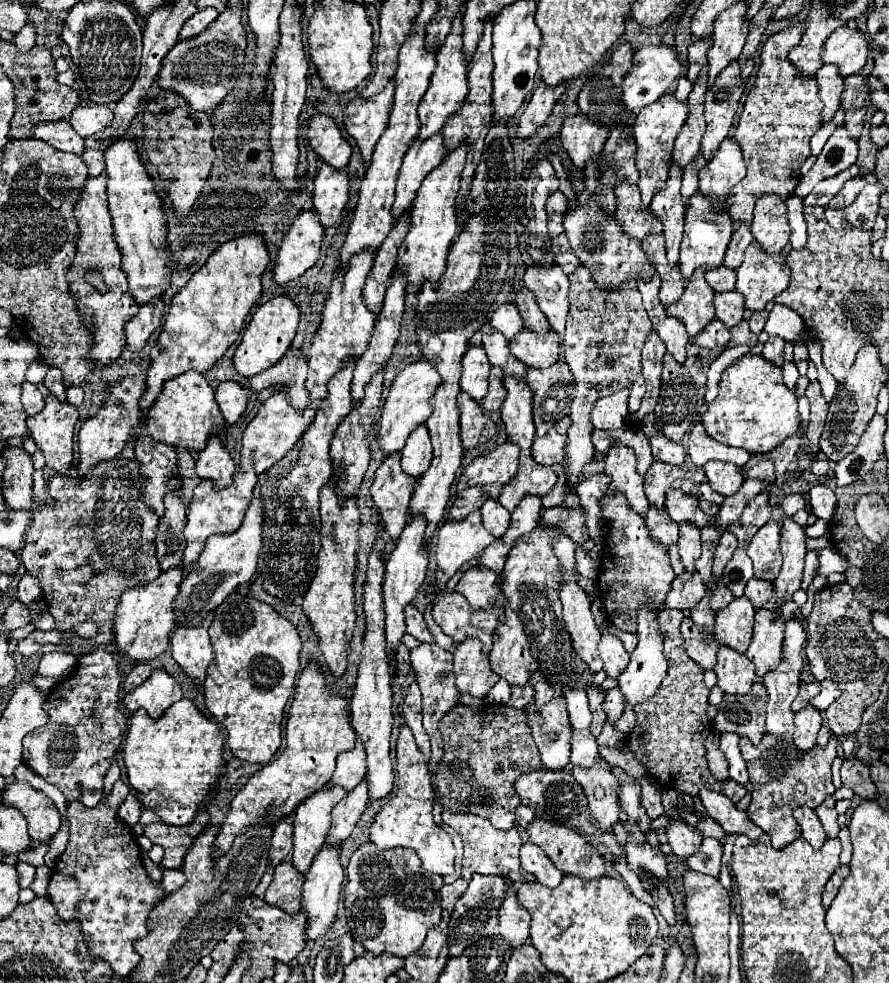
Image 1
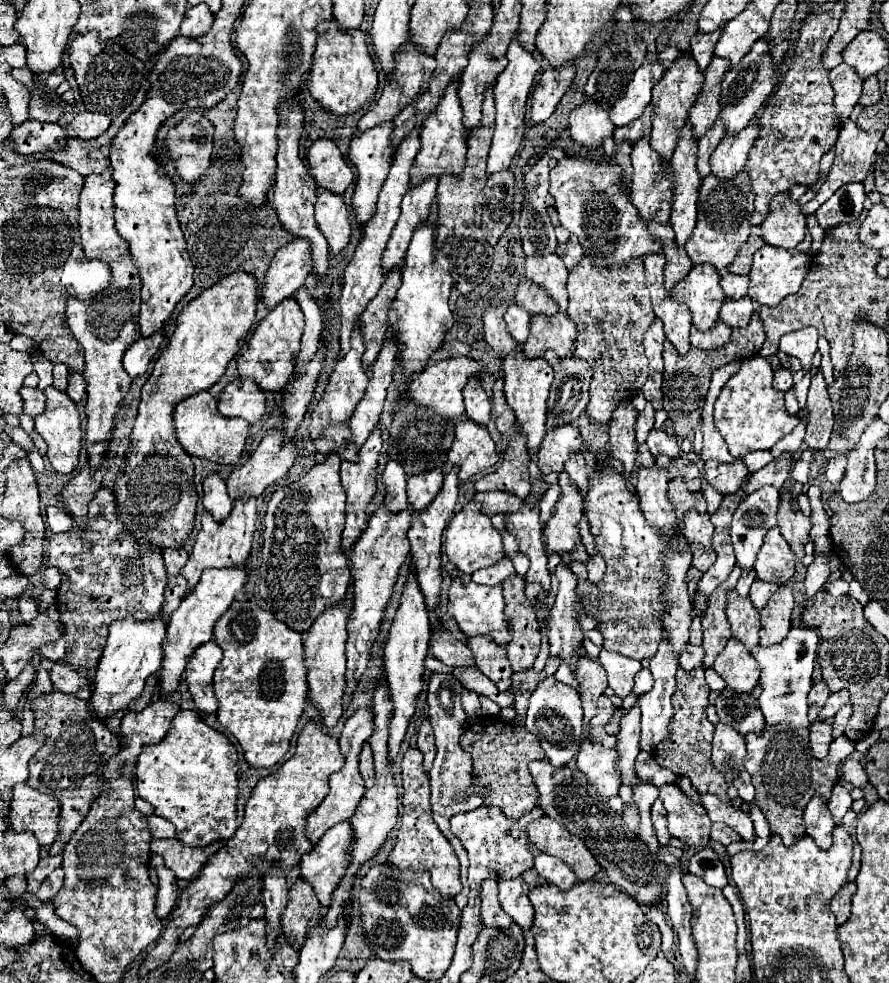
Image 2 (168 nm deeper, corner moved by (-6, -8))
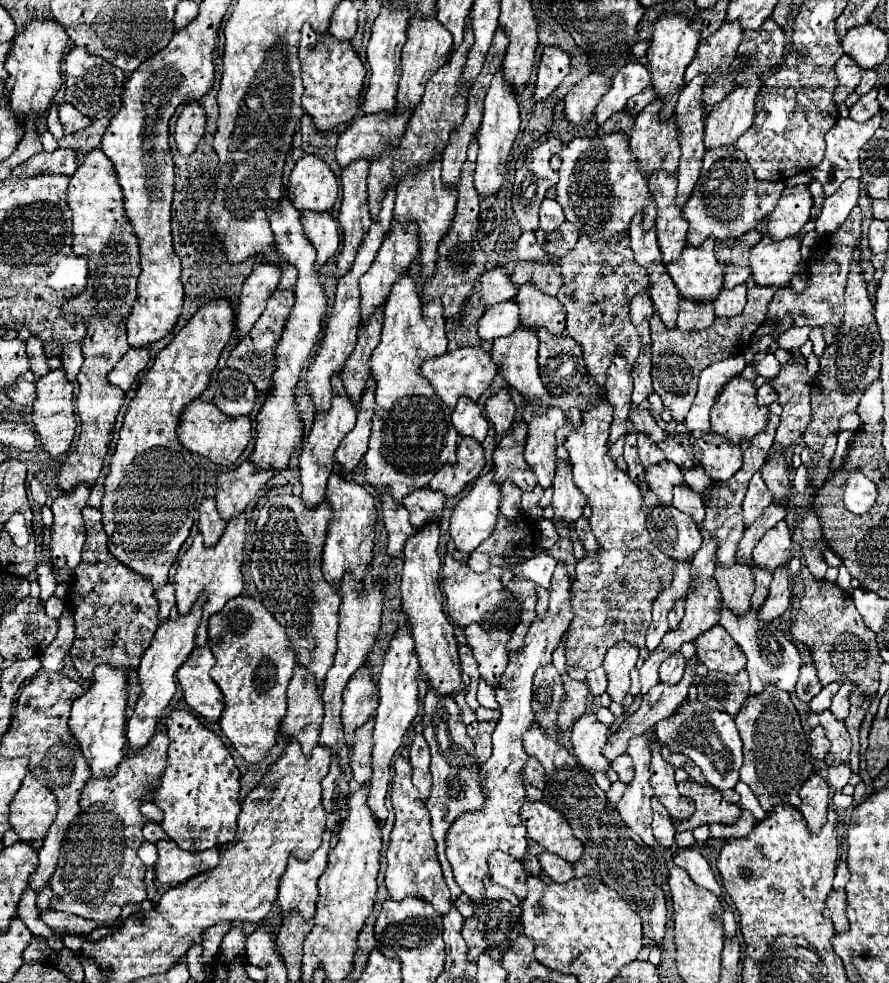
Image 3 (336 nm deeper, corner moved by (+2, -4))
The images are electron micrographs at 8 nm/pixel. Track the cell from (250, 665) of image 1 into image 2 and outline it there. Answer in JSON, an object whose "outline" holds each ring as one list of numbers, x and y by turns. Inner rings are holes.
{"outline":[[234,601,232,607,220,617,214,627,214,639,224,651,222,663,214,673,214,693,218,699,218,723,224,725,240,743,244,759,252,767,274,767,288,751,292,733,304,709,304,699,308,695,306,681,306,659,304,645,296,631,278,621,272,613,260,609,250,601]]}

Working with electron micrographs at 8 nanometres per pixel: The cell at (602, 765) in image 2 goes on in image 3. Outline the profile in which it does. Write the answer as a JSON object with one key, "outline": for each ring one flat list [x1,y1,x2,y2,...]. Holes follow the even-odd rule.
{"outline":[[594,713,582,715,572,727,572,745,578,761,590,771,608,771,610,763,602,755,602,747,608,741,608,727,602,725]]}

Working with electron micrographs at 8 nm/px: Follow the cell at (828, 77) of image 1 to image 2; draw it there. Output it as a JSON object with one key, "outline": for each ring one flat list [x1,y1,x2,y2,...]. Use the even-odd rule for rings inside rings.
{"outline":[[840,63,838,67,834,67,830,71,830,83,836,93,836,97,834,97,836,115,840,117,840,121,848,121,854,105,860,99,862,81,852,67,848,67,846,63]]}

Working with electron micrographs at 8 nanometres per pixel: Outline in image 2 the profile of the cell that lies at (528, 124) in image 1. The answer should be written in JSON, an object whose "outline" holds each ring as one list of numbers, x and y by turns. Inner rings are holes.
{"outline":[[564,65,560,69,548,67,540,75,540,81,532,93,532,123,534,125,542,123,544,119,548,119,554,113,558,101,572,85,572,79,574,79,572,65]]}

